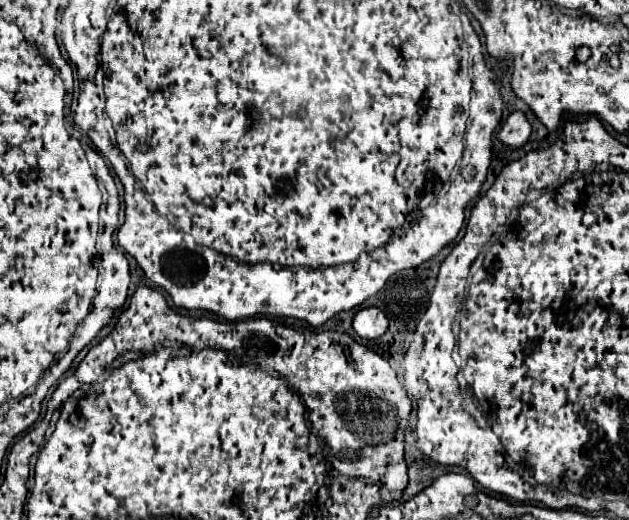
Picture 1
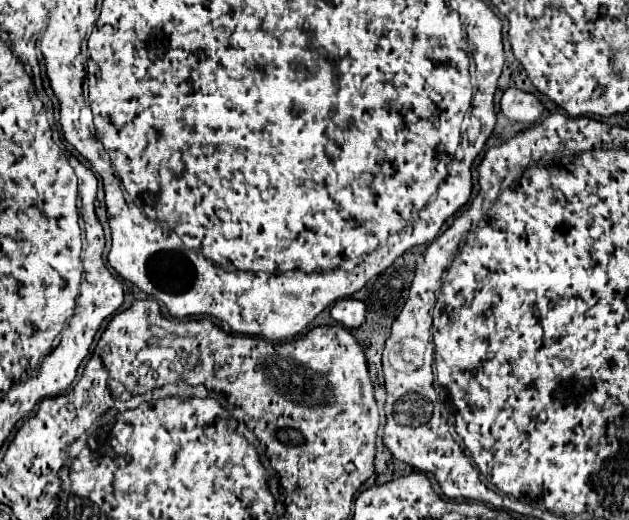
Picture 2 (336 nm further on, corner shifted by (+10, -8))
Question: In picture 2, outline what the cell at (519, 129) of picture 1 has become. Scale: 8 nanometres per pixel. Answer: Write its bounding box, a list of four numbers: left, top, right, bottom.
[500,88,544,124]

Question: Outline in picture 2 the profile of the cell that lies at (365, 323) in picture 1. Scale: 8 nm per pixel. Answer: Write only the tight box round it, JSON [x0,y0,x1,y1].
[332,298,366,328]

